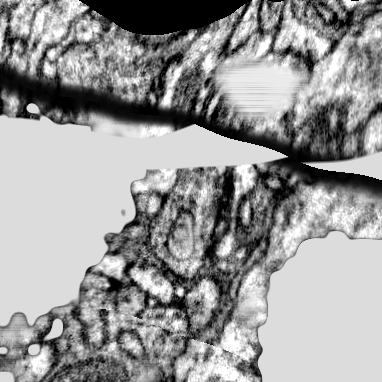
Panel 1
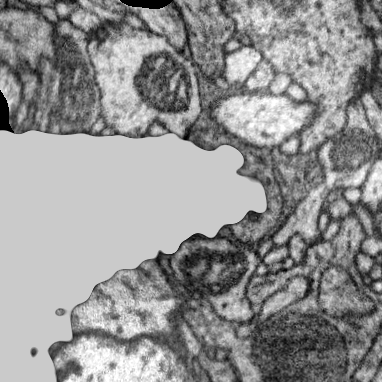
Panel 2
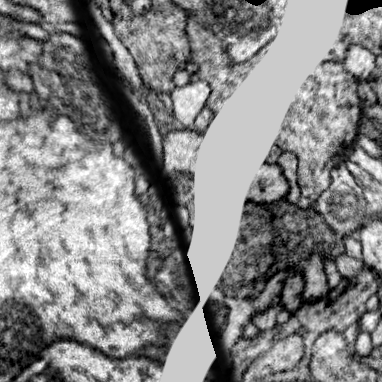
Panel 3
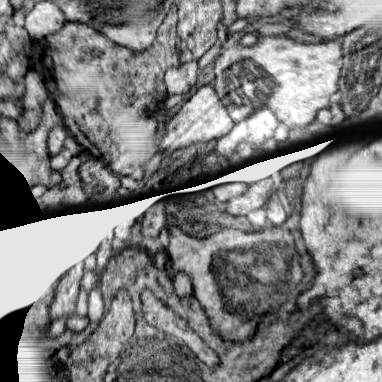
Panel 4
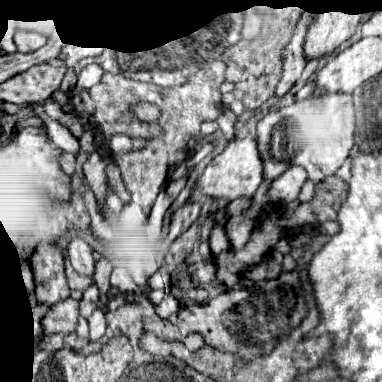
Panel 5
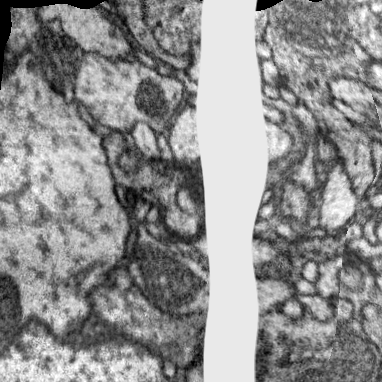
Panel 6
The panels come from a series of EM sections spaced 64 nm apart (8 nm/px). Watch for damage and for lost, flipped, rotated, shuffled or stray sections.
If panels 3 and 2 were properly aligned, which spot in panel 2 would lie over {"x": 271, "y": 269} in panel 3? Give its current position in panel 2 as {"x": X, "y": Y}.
{"x": 276, "y": 219}

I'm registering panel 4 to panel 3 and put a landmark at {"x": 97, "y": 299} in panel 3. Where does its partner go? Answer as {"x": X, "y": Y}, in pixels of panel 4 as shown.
{"x": 366, "y": 292}

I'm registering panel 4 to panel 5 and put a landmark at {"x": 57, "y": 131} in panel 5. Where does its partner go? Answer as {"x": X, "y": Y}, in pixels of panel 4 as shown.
{"x": 57, "y": 140}

